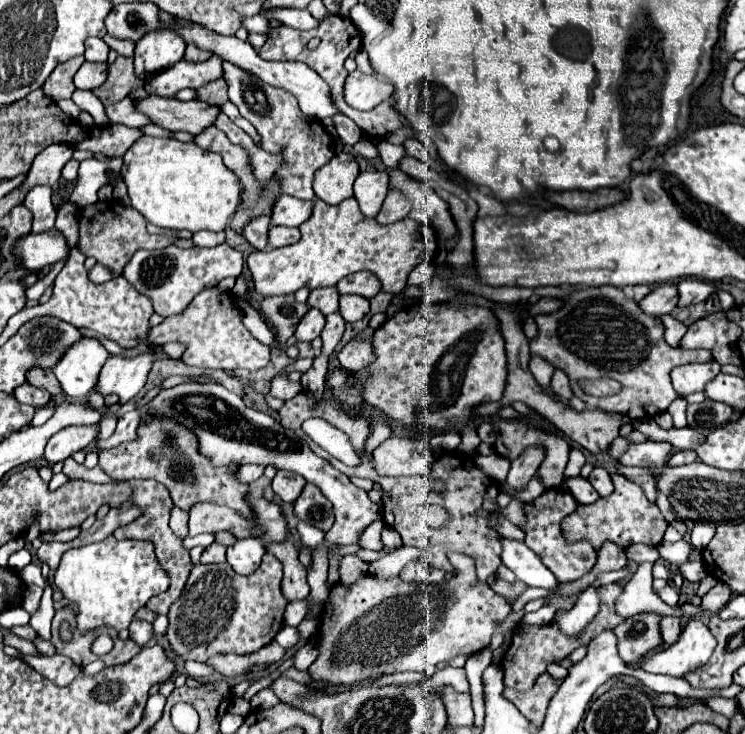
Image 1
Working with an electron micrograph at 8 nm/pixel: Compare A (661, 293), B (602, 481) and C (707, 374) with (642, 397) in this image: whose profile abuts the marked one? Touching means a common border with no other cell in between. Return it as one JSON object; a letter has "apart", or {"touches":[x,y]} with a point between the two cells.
{"A":{"touches":[646,313]},"B":"apart","C":{"touches":[691,363]}}

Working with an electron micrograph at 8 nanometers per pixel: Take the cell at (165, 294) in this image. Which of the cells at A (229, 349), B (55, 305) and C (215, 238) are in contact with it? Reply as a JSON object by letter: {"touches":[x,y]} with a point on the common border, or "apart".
{"A":{"touches":[190,302]},"B":{"touches":[139,291]},"C":{"touches":[209,246]}}

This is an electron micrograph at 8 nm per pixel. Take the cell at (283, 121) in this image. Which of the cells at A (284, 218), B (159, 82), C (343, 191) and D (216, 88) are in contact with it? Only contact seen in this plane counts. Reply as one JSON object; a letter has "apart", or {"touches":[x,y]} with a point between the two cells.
{"A":{"touches":[297,197]},"B":{"touches":[222,69]},"C":{"touches":[317,170]},"D":{"touches":[227,87]}}

